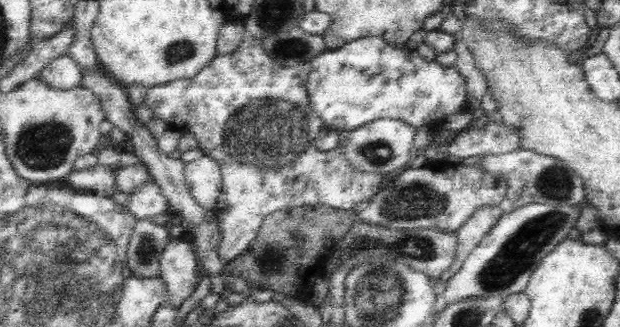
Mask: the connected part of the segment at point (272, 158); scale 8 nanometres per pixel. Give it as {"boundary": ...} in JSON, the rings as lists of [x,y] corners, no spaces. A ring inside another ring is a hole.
{"boundary":[[[245,32],[243,41],[241,41],[235,51],[227,55],[218,54],[215,59],[213,59],[213,62],[209,63],[209,66],[205,67],[205,70],[201,71],[199,75],[195,75],[193,79],[171,80],[170,82],[147,86],[147,89],[145,89],[145,95],[143,95],[145,107],[157,118],[164,121],[166,127],[171,129],[171,131],[177,131],[177,133],[180,131],[181,134],[191,135],[193,141],[195,141],[195,150],[199,150],[199,154],[201,154],[202,157],[213,160],[213,162],[219,166],[219,174],[221,174],[221,193],[212,211],[217,226],[217,243],[215,243],[213,249],[220,261],[226,262],[227,260],[233,259],[242,249],[245,249],[251,239],[253,239],[255,232],[258,230],[259,225],[261,225],[261,221],[267,215],[273,213],[273,211],[319,204],[339,208],[341,210],[349,210],[360,202],[370,201],[371,196],[379,194],[381,187],[383,187],[383,172],[366,171],[358,167],[358,165],[354,165],[350,157],[348,157],[348,141],[350,140],[348,139],[347,131],[338,130],[339,139],[337,139],[337,145],[335,145],[333,149],[323,151],[323,149],[317,147],[319,133],[331,128],[327,125],[327,122],[325,122],[325,118],[322,118],[319,112],[313,108],[313,100],[311,100],[309,88],[307,88],[310,73],[311,62],[283,65],[269,54],[269,50],[263,46],[262,42],[251,39]]]}

